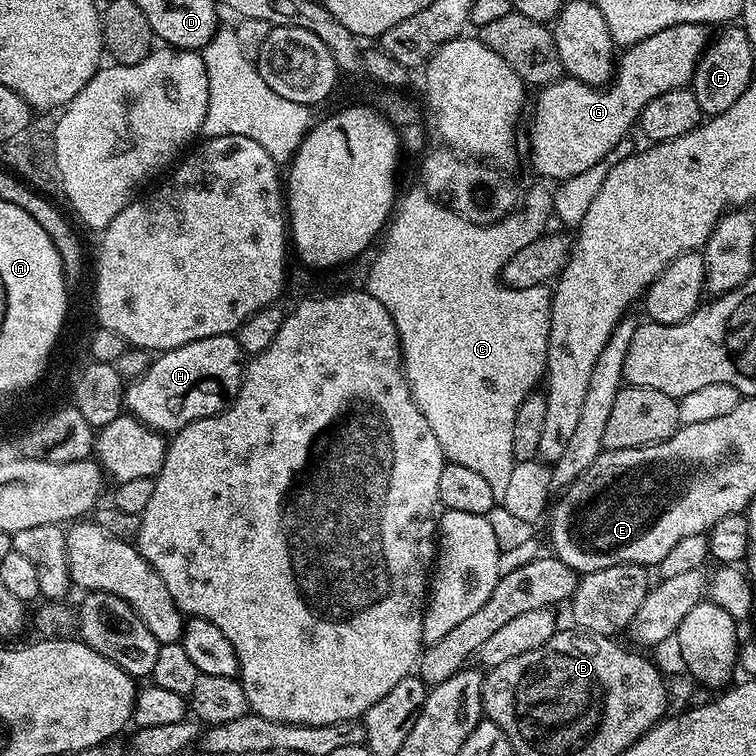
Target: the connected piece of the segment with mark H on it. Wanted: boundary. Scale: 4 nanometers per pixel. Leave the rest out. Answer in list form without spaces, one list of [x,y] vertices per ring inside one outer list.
[[[232,334],[202,338],[198,342],[178,346],[169,352],[159,353],[153,359],[149,369],[127,385],[124,394],[125,409],[156,432],[175,434],[190,422],[207,416],[217,416],[219,412],[223,412],[240,393],[240,386],[244,383],[245,367],[246,354],[240,348],[240,343],[236,340],[235,335]]]

